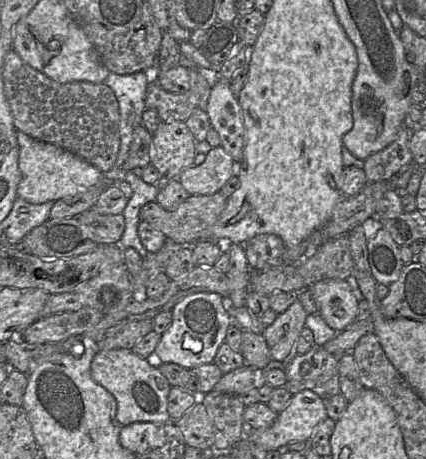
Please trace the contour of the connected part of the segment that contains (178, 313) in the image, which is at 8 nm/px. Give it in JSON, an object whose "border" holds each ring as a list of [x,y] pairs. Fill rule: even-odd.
{"border":[[[200,292],[183,298],[173,307],[171,312],[172,322],[162,334],[154,351],[158,362],[174,363],[188,370],[212,363],[218,348],[225,342],[227,329],[233,323],[228,311],[227,301],[217,293]]]}

